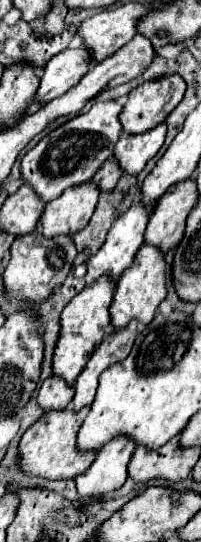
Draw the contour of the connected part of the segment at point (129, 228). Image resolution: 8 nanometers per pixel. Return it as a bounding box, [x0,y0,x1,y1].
[88,207,150,281]

